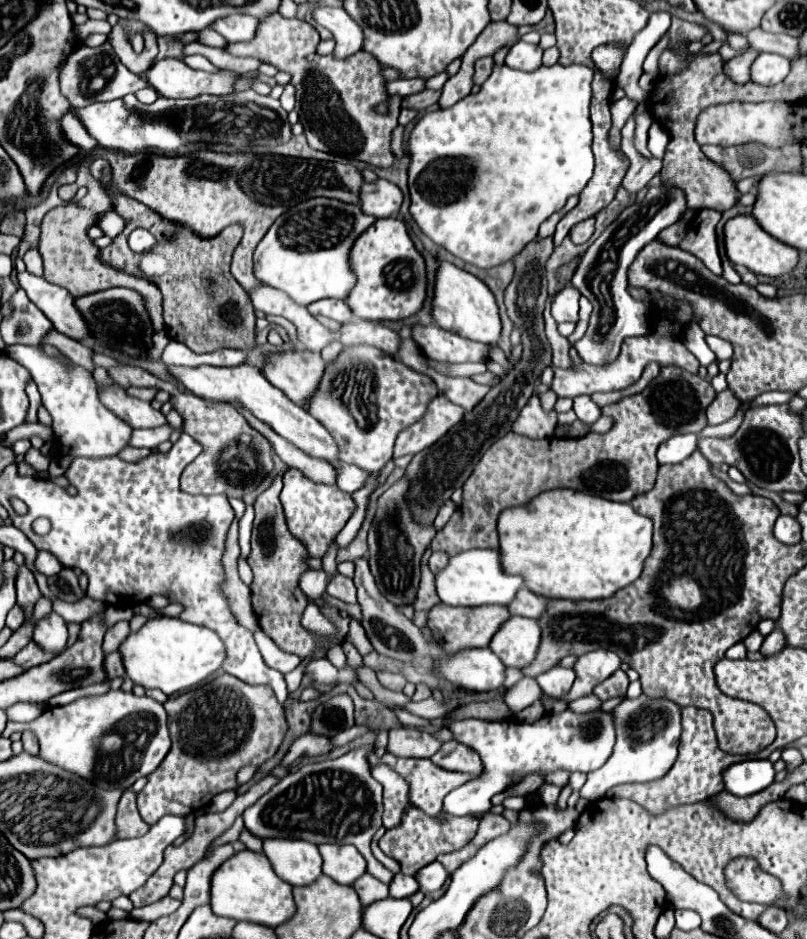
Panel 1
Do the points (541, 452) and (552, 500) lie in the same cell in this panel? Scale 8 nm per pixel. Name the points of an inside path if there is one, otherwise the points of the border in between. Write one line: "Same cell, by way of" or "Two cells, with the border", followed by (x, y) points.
Two cells, with the border (500, 515), (505, 509), (526, 505), (541, 493), (553, 489), (574, 489), (575, 491), (607, 499)

